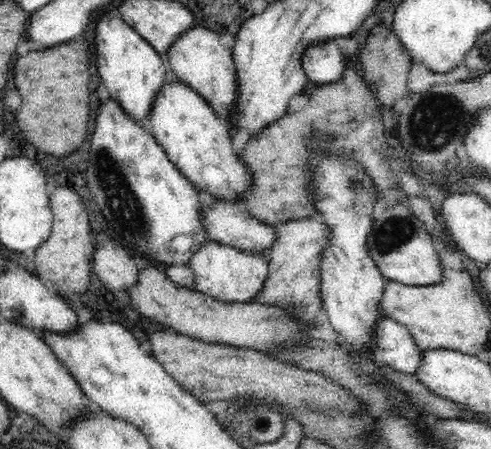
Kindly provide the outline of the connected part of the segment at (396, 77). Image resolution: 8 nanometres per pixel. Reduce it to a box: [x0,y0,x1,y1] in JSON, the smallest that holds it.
[358,21,412,109]

